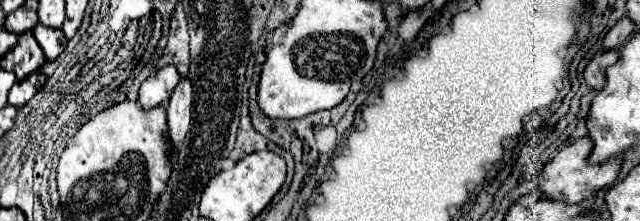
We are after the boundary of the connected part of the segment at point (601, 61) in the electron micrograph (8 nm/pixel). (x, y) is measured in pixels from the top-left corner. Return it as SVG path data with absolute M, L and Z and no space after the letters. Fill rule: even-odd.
M604 51L604 53L596 55L596 57L588 63L588 67L584 69L584 79L586 79L586 83L588 83L592 89L600 91L600 89L604 87L604 83L606 83L606 69L608 69L610 65L614 65L616 61L618 61L618 51Z

